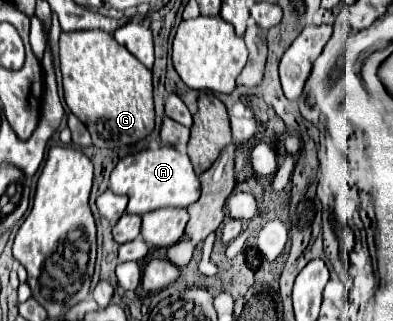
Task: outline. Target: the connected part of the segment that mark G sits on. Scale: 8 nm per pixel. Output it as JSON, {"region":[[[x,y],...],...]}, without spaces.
{"region":[[[105,31],[61,33],[59,59],[65,103],[87,125],[93,145],[117,149],[147,137],[155,125],[151,71]]]}

